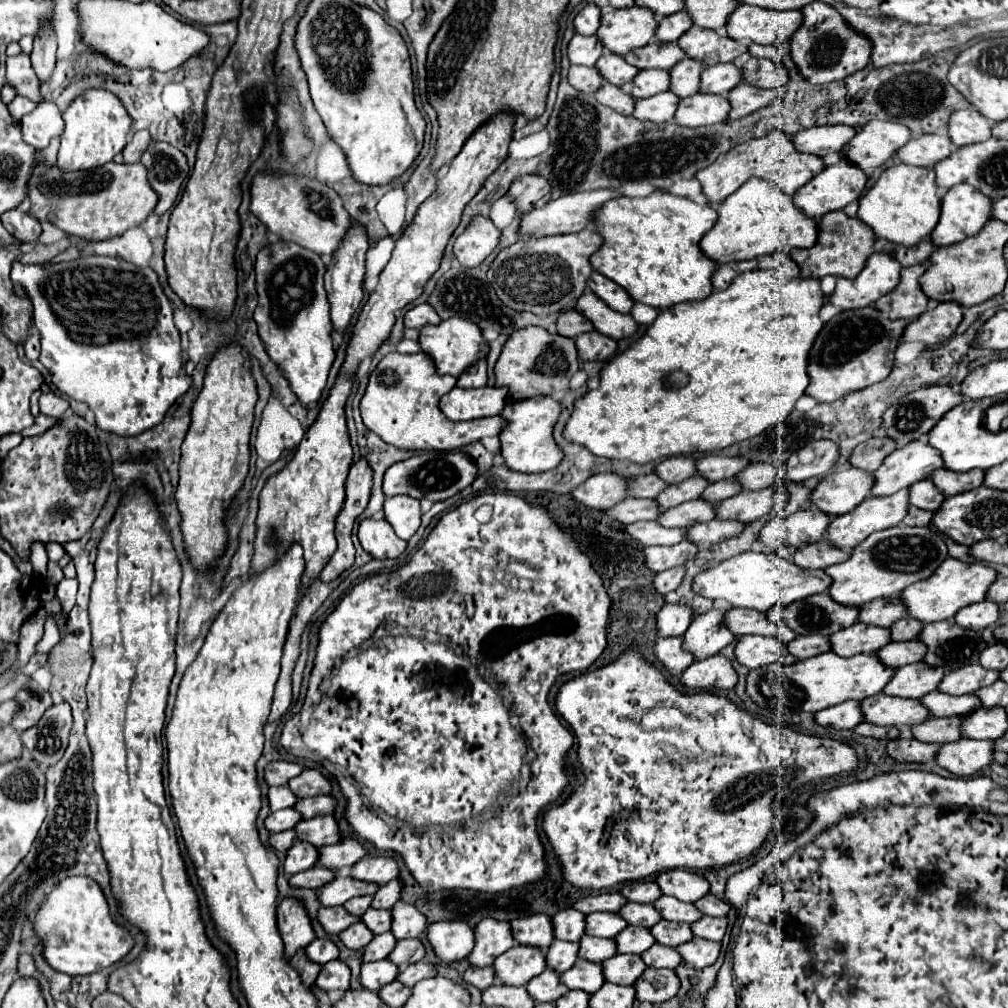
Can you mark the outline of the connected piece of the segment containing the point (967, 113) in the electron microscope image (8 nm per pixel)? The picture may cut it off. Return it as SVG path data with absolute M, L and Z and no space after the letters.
M974 108L956 110L948 120L948 134L954 146L966 146L974 142L984 142L990 138L990 120L982 118Z

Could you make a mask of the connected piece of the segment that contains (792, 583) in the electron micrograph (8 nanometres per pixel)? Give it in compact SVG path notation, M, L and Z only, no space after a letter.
M744 552L718 566L698 574L694 580L694 590L706 598L724 598L734 608L754 608L758 612L768 612L778 604L792 604L814 594L822 594L832 586L832 578L824 570L800 568L794 562L780 558L778 554Z

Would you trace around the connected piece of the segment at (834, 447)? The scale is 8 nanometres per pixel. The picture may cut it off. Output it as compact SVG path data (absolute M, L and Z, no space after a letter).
M816 440L794 452L786 466L786 480L800 482L812 476L824 476L840 458L840 446L832 440Z

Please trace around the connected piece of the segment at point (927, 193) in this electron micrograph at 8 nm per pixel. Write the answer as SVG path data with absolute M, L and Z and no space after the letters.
M894 164L882 172L878 182L858 202L858 218L874 228L878 238L904 246L912 246L926 238L934 230L938 216L940 198L932 168Z

